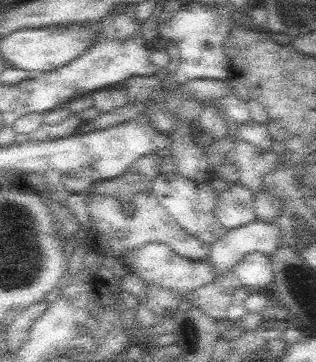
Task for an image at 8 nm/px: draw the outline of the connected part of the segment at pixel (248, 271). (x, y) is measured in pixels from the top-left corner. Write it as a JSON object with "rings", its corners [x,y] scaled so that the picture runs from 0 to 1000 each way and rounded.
{"rings":[[[801,696],[766,710],[744,740],[744,760],[763,771],[772,793],[794,793],[807,807],[854,793],[867,776],[858,715],[832,696]]]}

